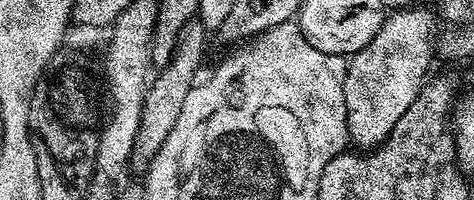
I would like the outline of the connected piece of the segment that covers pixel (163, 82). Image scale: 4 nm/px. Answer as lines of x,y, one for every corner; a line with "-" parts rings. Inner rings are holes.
198,20
187,22
182,29
182,35
178,38
178,47
174,50
170,63
157,71
156,77
146,89
140,126
136,132
136,144
130,156
129,169
133,173
134,171
138,173
138,176
145,175
150,168
151,160
158,155
160,148
164,148
164,140
168,140
168,132
172,132
172,127
176,125
184,99
196,84
196,79
199,77
198,69
206,58
206,36
208,30
201,22

